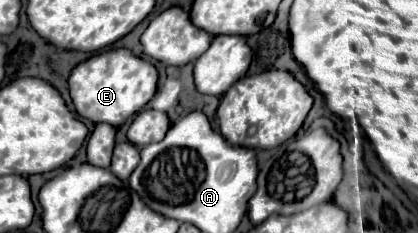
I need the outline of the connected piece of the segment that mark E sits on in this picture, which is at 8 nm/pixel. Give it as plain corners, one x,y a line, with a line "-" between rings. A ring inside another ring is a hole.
107,50
81,62
69,78
69,94
75,112
95,124
105,122
115,128
125,124
137,112
141,112
153,98
157,88
157,70
143,58
133,56
129,50

